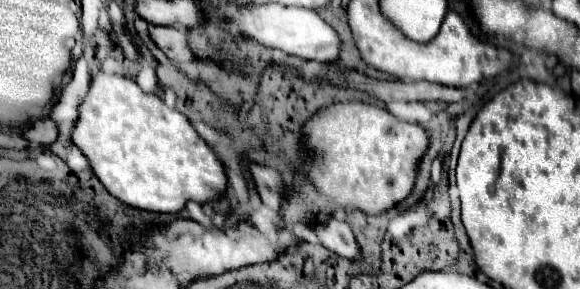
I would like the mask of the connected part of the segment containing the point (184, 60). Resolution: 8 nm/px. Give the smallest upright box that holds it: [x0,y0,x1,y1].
[149,26,195,66]

